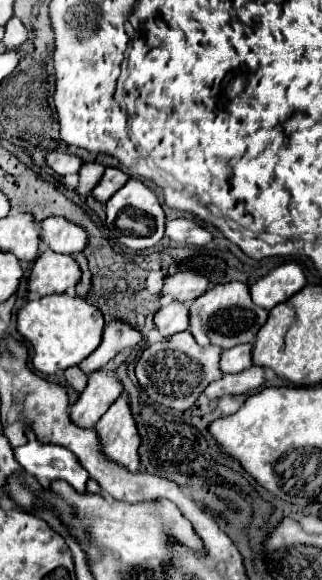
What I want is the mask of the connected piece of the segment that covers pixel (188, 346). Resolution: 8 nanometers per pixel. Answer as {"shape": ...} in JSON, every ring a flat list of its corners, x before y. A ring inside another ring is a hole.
{"shape":[[182,331,182,333,176,333,174,337,166,337,158,343,148,345,140,355,140,359,136,361,134,373,140,387,148,393,152,403,158,403,176,411,186,411,196,403,200,393,206,389,206,385,222,377,222,371,218,367,220,355,222,355,220,347,214,347,214,345,200,347,196,345,190,331]]}

